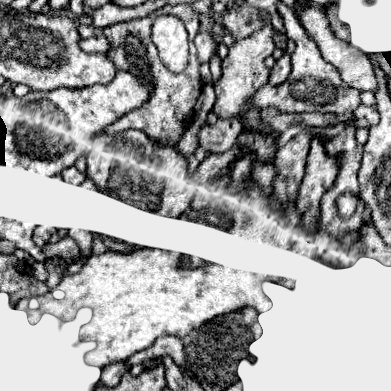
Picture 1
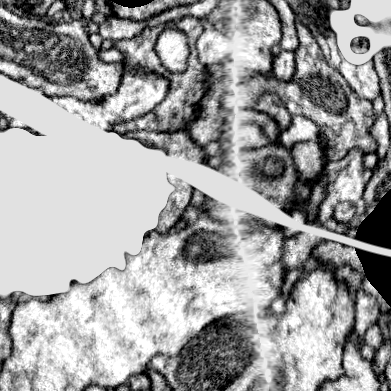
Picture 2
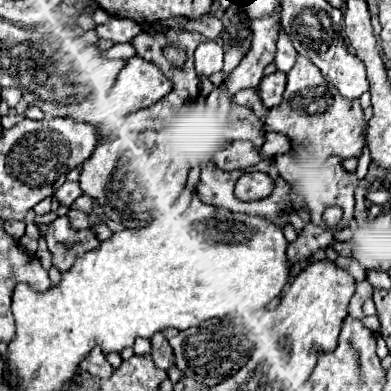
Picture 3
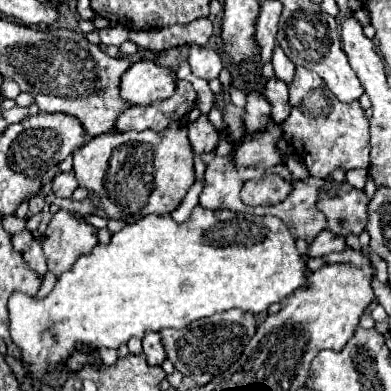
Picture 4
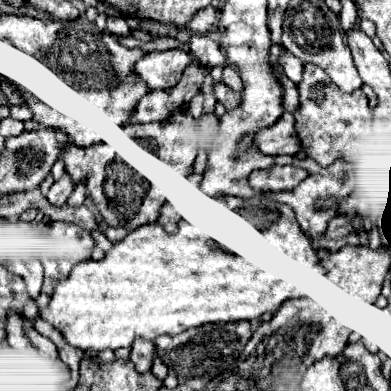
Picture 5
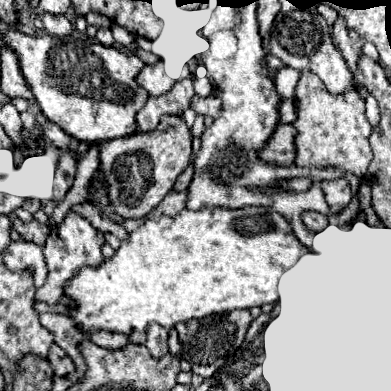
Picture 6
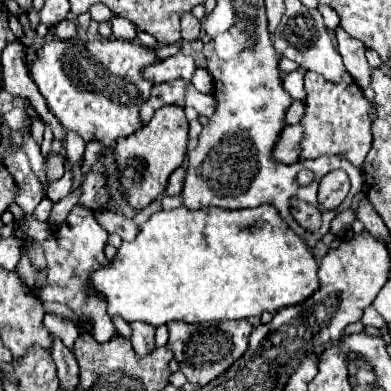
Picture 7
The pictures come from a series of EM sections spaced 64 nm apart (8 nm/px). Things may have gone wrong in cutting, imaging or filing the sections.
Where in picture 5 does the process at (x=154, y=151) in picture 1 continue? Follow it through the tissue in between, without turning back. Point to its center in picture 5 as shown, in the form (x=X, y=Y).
(x=131, y=179)

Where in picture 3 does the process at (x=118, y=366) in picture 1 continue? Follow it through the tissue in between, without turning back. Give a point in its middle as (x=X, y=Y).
(x=96, y=364)

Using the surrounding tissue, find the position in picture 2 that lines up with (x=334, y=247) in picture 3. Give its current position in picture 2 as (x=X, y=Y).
(x=339, y=248)

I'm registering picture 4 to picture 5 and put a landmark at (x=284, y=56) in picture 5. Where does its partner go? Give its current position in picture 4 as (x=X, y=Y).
(x=278, y=65)

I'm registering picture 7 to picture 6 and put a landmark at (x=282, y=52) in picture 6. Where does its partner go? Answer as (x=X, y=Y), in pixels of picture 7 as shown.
(x=287, y=52)

